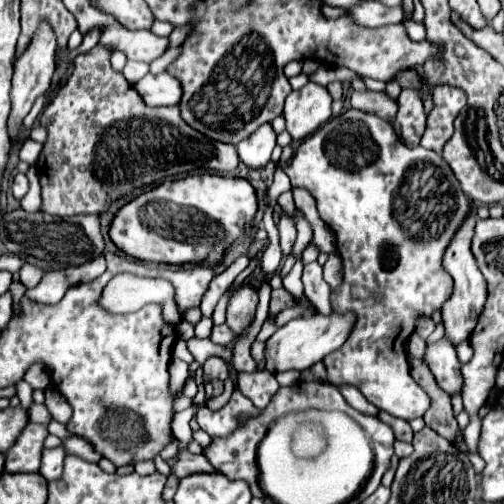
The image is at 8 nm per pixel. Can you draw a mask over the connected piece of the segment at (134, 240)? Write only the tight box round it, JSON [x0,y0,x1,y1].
[108,175,258,263]

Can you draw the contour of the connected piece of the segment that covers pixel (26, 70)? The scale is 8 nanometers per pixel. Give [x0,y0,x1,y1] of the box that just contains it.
[8,21,56,141]

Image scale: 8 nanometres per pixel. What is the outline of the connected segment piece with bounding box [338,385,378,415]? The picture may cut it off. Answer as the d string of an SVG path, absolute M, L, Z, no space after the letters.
M340 385L338 389L340 389L342 397L346 397L346 401L348 401L354 409L358 409L358 411L362 411L362 413L378 415L378 409L376 409L372 403L364 401L364 395L362 395L356 387L352 387L352 385Z

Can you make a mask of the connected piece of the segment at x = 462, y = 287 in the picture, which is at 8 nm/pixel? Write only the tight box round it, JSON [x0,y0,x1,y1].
[442,207,488,345]

